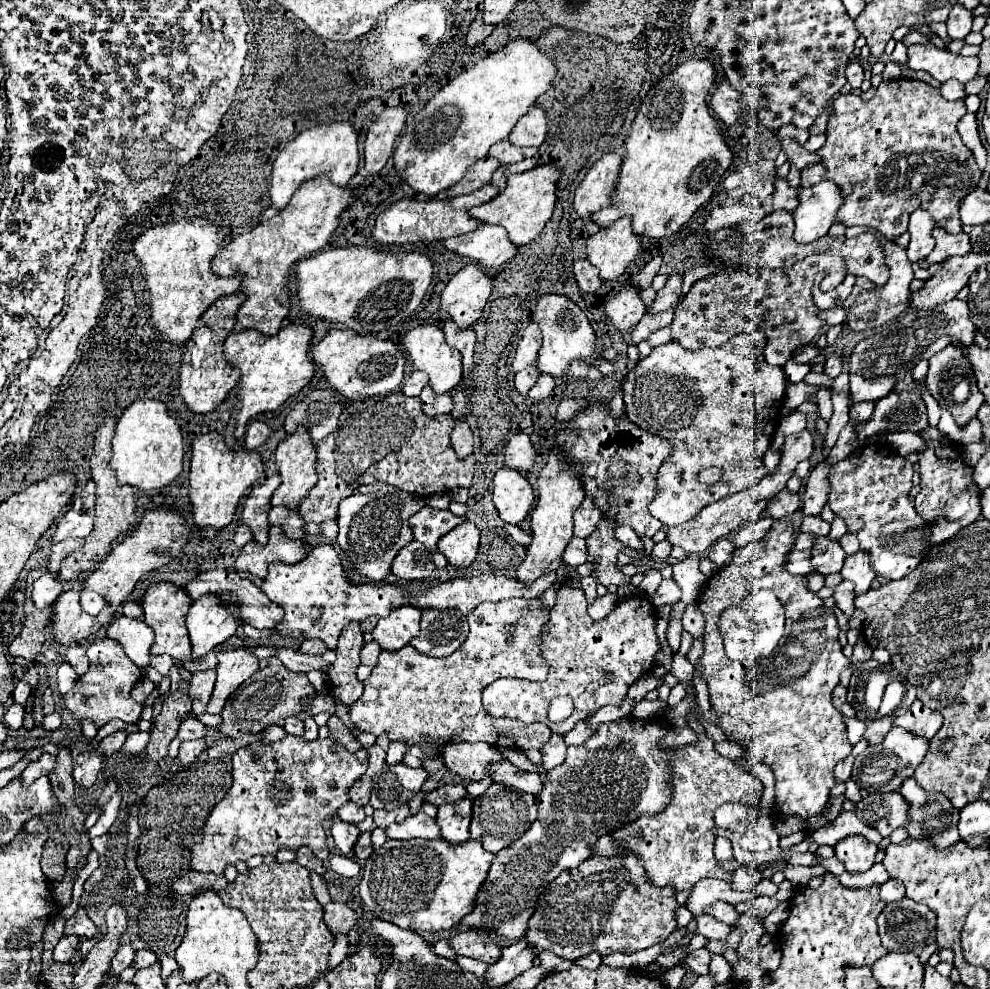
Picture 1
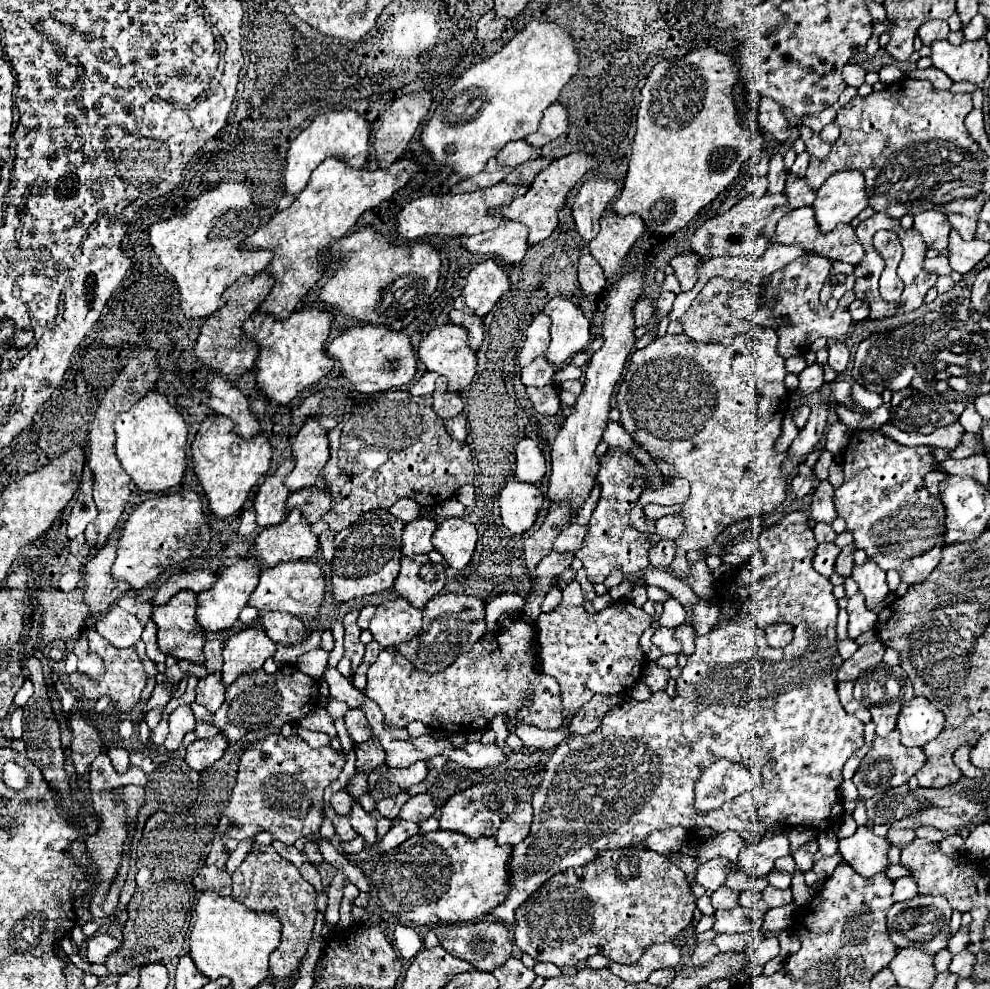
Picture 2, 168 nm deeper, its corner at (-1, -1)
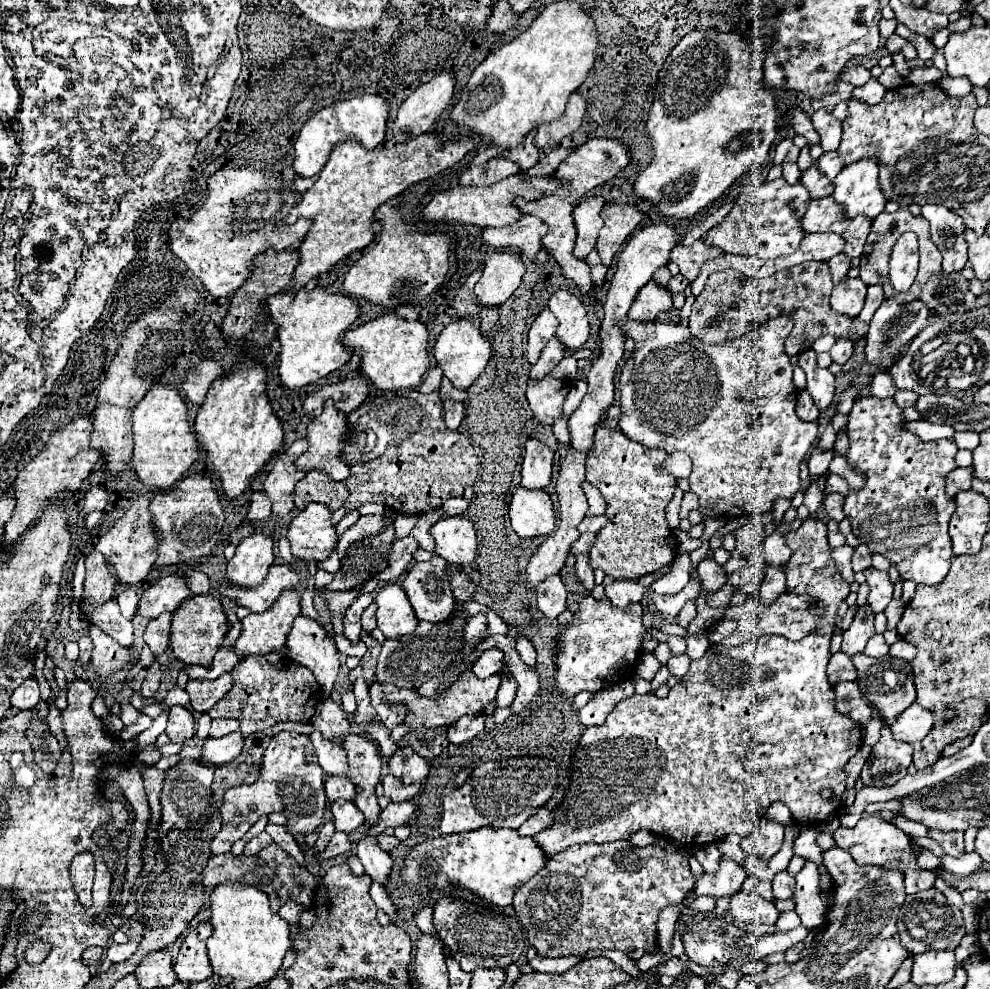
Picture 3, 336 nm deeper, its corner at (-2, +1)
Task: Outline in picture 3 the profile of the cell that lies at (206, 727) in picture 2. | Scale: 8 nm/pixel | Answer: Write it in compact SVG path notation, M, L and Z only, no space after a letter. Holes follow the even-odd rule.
M214 719L210 725L210 737L224 737L232 731L238 731L238 723L234 719Z

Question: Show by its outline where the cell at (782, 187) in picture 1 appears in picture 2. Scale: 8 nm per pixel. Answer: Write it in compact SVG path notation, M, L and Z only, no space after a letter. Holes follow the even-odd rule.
M789 173L787 177L787 187L785 193L789 197L789 207L799 209L805 205L811 205L815 201L815 189L807 185L807 181L795 173Z

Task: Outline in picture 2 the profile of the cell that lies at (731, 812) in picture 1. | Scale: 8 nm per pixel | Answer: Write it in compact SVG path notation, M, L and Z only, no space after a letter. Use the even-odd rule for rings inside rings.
M791 511L789 515L785 515L781 519L781 523L765 529L761 535L759 535L759 553L763 555L763 563L759 567L755 567L753 563L745 563L739 573L735 573L733 579L727 579L725 583L721 583L719 587L719 593L715 595L715 601L721 605L721 607L727 607L727 605L741 605L745 599L751 599L753 595L757 597L757 611L743 619L743 621L737 621L737 623L731 623L731 621L721 621L711 633L703 635L703 637L697 637L695 639L695 653L687 659L687 665L681 673L681 677L677 679L677 691L675 691L675 697L669 697L665 693L653 693L647 701L635 701L635 699L629 699L625 703L621 703L619 707L615 707L613 711L609 711L605 717L603 717L603 725L599 725L593 733L587 733L587 735L571 735L569 739L561 741L555 749L555 753L551 755L549 763L547 763L547 769L545 769L545 777L541 781L541 785L535 789L533 793L533 809L535 809L535 815L533 815L533 825L531 825L531 833L529 837L525 837L519 845L513 847L513 857L511 857L511 891L509 891L509 897L491 911L493 917L497 917L499 921L503 923L513 923L515 921L515 909L537 889L541 887L551 875L559 873L559 871L565 871L567 867L579 867L579 865L585 865L589 863L591 859L595 859L601 851L605 849L613 849L613 847L629 847L629 845L635 845L639 841L643 841L653 829L669 829L669 827L685 827L689 829L689 833L693 833L693 829L697 827L709 827L713 829L715 833L723 833L727 829L731 831L737 831L739 837L745 841L745 843L753 843L757 839L761 839L761 835L765 833L767 825L771 823L783 823L783 825L789 825L789 827L815 827L815 829L825 829L825 827L833 827L841 821L843 817L843 805L841 805L841 799L839 799L839 785L841 785L841 769L845 765L845 761L849 759L849 755L853 755L857 749L863 747L863 723L859 719L855 719L855 715L849 715L841 703L839 703L839 697L837 697L837 669L841 667L843 659L837 651L837 635L835 635L835 623L837 623L837 613L839 613L839 607L837 607L837 599L833 597L833 585L827 577L819 575L813 567L811 567L811 559L815 557L815 547L817 547L817 541L813 537L813 531L811 531L811 523L809 523L809 517L807 513L801 513L801 511ZM725 591L727 591L727 599L725 597ZM775 621L785 621L785 623L791 623L793 625L794 637L791 641L791 645L787 645L785 649L765 649L763 653L755 651L757 649L757 639L761 639L763 631L767 625L775 623ZM821 649L821 651L819 651ZM815 657L815 661L813 661ZM819 667L819 669L817 669ZM611 737L611 739L609 739ZM719 759L729 759L729 761L735 761L743 767L747 767L747 771L751 771L755 777L757 777L757 787L747 791L747 793L741 793L737 795L731 802L725 802L719 809L715 811L707 811L707 813L699 813L693 803L695 803L695 783L699 781L699 775L703 773L703 769L707 769L711 763L719 761ZM755 817L761 817L761 821L757 823ZM829 821L829 823L825 823Z

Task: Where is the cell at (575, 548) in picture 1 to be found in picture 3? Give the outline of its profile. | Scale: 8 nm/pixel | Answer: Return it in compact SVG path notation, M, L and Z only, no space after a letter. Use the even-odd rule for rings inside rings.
M598 515L598 517L584 517L578 525L578 531L580 533L596 533L600 531L602 527L606 525L606 517L604 515Z

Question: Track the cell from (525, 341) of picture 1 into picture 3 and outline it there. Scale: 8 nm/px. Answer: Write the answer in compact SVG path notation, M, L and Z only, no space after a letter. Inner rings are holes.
M546 307L538 313L534 323L530 325L530 363L538 361L540 351L554 337L554 331L556 331L556 317Z

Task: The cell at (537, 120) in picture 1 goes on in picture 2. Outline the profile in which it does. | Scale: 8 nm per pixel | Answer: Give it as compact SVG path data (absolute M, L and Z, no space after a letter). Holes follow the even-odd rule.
M553 103L543 119L541 119L541 125L539 125L539 131L525 137L525 141L533 147L543 147L547 143L551 143L553 139L557 139L561 133L565 133L565 129L569 127L569 115L567 115L567 109L561 105L561 103Z

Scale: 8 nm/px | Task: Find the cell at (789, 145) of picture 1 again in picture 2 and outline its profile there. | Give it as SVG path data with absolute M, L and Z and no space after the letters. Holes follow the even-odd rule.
M819 135L809 137L805 143L807 143L807 151L809 151L813 157L817 157L817 159L827 157L829 151L831 151L831 143L829 143L829 141L823 141Z

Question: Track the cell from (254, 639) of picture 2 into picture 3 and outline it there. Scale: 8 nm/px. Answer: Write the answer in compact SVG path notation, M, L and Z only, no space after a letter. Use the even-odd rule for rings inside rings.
M284 591L264 613L250 613L242 619L242 633L232 645L236 655L284 655L286 635L300 613L300 593Z

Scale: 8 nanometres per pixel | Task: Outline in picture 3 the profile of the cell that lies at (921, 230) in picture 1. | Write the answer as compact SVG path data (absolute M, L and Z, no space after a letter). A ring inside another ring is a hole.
M930 203L922 207L922 217L930 221L930 237L940 249L946 273L956 273L966 265L966 241L962 231L966 229L962 217L948 211L942 205Z

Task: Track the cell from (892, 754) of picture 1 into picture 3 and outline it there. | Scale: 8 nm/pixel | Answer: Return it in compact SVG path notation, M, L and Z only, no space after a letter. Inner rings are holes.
M888 727L882 729L880 741L872 747L872 753L862 769L862 783L866 787L888 787L906 775L912 763L912 745L900 743L892 737Z

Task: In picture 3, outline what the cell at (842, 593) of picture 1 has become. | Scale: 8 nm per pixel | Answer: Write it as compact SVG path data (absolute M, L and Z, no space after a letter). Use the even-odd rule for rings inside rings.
M868 603L858 607L852 625L842 633L844 641L842 641L842 651L848 655L856 655L862 653L868 639L874 635L874 613L868 609Z

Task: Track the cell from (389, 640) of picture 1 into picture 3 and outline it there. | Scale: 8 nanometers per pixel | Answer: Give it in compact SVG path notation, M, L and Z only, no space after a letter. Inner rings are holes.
M388 583L380 589L376 611L376 625L386 639L396 639L406 633L412 633L418 625L418 617L400 585Z

